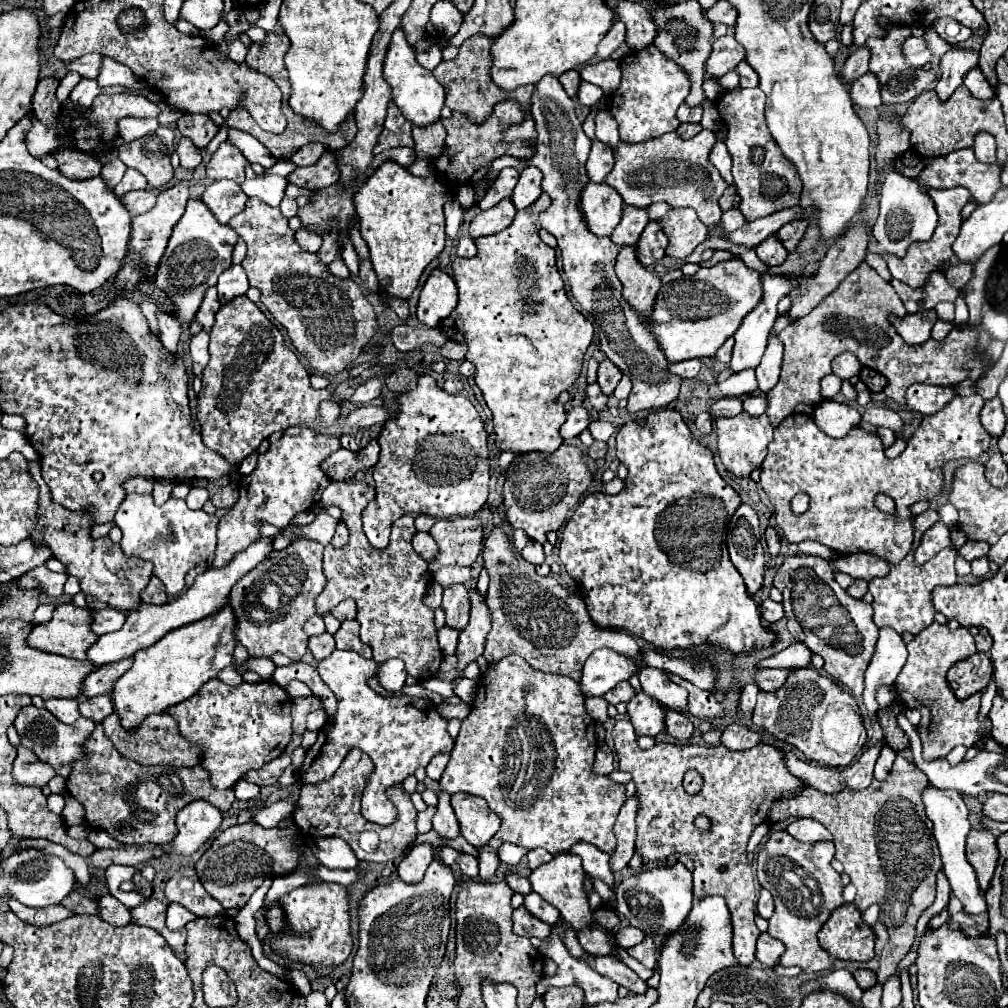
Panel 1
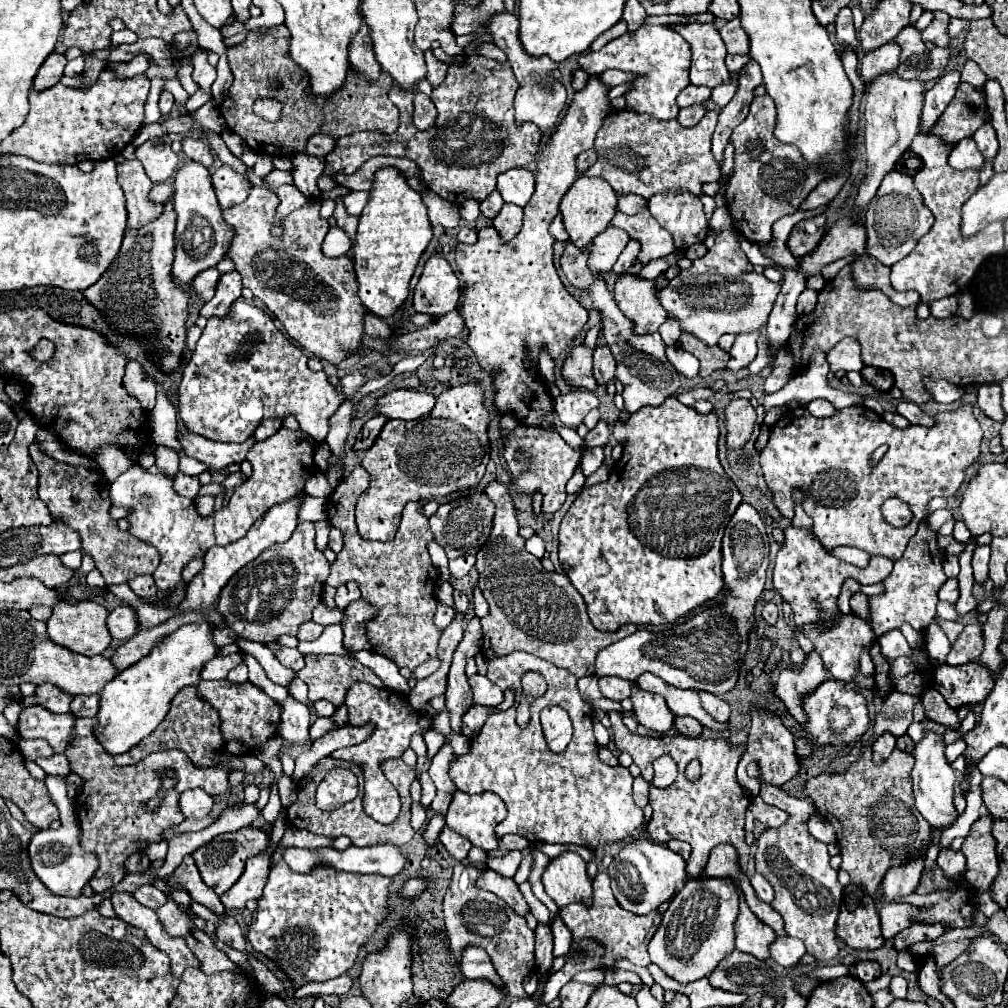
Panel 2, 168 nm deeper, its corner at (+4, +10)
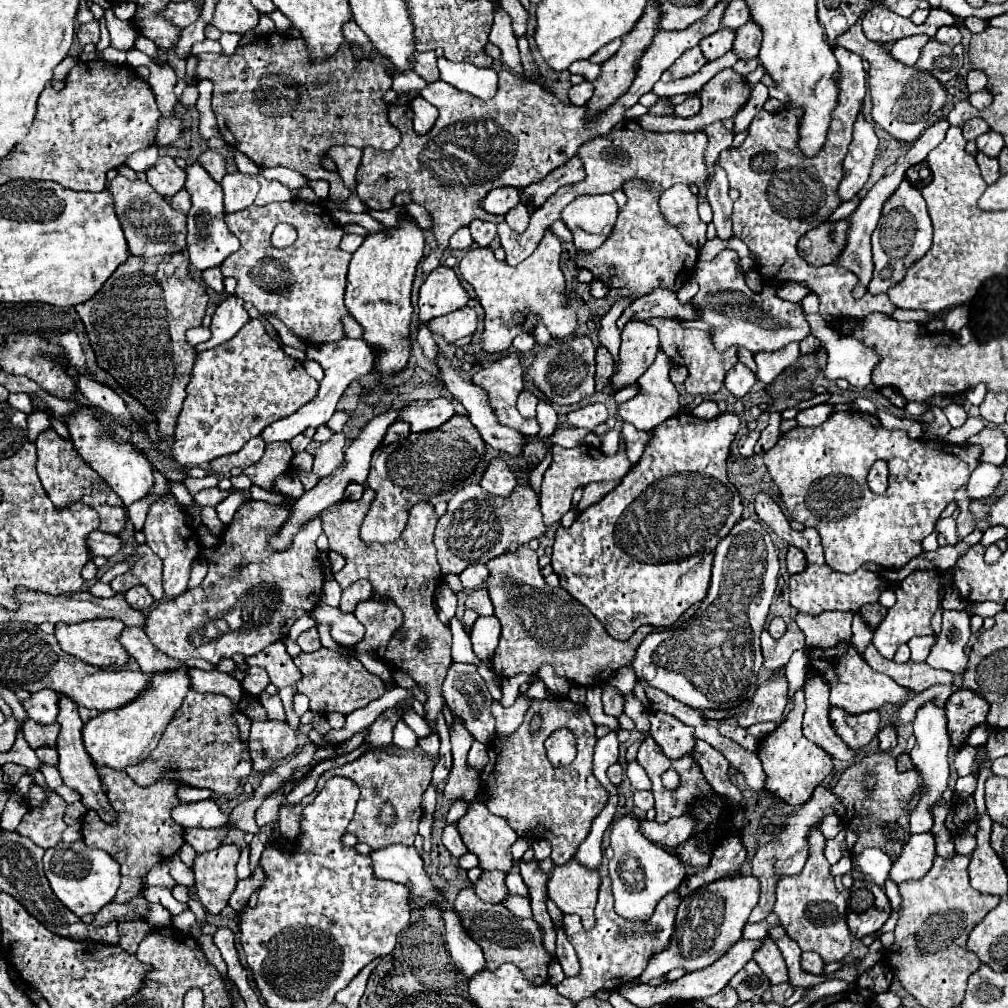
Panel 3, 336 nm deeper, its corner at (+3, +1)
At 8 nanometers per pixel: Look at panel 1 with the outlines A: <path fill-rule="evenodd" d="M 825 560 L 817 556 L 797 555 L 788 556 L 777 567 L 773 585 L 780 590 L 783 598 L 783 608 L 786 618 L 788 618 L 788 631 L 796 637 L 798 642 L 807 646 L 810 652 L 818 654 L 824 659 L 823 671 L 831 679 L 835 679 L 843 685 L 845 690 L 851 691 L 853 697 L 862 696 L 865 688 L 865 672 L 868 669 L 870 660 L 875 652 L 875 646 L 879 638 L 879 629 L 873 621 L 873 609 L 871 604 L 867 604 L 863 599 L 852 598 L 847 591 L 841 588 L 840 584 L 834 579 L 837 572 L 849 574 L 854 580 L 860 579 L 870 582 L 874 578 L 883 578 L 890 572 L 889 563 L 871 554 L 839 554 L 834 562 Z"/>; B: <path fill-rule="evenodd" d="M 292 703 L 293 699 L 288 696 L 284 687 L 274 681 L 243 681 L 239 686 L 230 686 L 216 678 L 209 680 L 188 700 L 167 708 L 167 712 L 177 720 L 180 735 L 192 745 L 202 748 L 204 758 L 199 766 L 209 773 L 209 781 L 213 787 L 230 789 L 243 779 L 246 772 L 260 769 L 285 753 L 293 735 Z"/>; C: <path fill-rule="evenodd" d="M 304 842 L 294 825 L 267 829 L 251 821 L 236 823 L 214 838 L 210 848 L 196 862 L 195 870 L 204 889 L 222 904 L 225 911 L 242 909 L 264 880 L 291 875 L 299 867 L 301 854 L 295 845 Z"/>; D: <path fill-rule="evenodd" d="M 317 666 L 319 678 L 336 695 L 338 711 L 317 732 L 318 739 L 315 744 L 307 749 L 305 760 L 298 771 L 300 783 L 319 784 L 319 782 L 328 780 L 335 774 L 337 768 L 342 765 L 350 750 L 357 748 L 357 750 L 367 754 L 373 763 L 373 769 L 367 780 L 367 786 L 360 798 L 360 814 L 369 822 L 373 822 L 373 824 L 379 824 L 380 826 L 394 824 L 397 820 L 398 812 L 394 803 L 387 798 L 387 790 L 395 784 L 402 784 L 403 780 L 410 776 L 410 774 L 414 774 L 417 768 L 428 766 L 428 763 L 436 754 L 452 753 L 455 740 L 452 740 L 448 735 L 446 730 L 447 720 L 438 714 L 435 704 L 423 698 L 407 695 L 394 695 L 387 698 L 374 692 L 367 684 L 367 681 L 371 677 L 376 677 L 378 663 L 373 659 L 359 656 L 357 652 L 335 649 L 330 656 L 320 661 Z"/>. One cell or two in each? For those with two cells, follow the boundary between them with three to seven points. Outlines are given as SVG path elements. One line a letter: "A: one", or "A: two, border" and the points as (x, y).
A: one
B: one
C: one
D: one

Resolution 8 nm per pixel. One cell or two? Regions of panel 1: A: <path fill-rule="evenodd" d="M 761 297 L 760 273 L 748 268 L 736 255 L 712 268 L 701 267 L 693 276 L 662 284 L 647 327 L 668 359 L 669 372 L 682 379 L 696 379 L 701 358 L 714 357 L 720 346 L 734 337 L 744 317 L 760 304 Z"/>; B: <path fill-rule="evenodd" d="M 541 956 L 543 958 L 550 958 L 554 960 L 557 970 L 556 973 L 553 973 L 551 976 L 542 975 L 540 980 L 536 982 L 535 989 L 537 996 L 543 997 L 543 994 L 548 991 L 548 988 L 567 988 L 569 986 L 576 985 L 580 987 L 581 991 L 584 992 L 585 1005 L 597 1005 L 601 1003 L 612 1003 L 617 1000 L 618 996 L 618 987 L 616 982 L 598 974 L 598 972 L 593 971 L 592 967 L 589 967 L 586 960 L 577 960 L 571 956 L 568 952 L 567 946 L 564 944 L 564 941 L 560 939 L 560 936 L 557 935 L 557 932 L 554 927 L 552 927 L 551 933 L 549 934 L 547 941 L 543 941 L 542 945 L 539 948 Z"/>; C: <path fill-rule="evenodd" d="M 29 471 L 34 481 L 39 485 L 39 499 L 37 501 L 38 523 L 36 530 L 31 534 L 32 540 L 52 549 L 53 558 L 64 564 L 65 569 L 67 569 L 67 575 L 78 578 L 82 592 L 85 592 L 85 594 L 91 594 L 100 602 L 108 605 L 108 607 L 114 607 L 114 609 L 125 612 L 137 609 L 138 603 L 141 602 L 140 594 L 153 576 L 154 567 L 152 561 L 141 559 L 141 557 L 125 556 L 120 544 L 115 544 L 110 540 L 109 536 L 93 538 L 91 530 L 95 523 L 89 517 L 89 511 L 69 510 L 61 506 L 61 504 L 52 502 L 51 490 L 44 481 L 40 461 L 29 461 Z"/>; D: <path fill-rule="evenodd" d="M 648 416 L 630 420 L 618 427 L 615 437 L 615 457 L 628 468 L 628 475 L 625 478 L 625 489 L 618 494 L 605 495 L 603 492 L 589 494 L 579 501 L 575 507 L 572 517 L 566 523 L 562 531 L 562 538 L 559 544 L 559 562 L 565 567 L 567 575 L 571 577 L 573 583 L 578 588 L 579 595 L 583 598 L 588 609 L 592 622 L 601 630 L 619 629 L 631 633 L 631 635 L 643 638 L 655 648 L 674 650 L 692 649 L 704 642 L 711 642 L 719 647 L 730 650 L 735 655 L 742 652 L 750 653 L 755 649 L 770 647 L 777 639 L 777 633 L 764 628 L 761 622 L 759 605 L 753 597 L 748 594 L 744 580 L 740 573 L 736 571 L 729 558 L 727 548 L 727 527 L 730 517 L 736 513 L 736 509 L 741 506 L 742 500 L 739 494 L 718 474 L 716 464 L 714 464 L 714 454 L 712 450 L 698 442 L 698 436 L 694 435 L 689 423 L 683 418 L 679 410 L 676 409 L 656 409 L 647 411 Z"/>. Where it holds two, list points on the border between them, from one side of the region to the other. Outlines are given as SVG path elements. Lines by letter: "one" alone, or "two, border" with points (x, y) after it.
A: two, border (700, 359), (694, 357), (669, 363)
B: one
C: one
D: one

